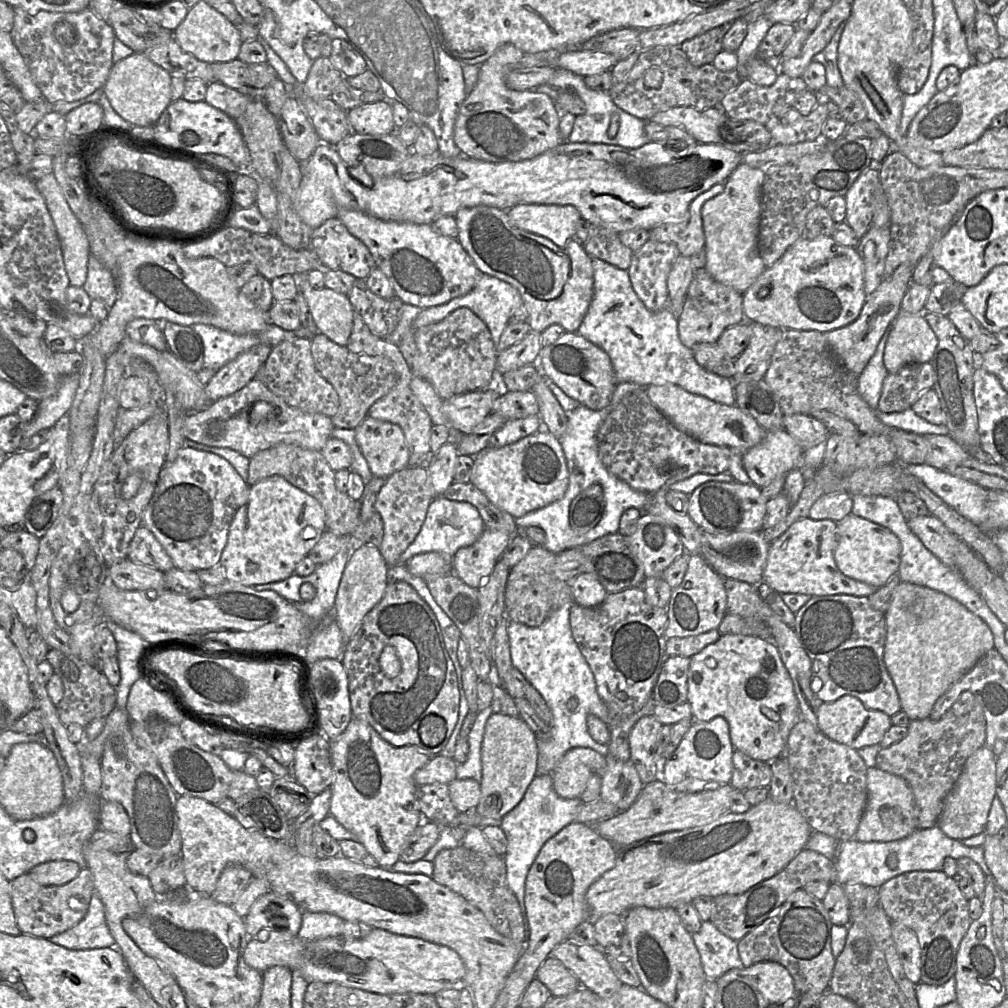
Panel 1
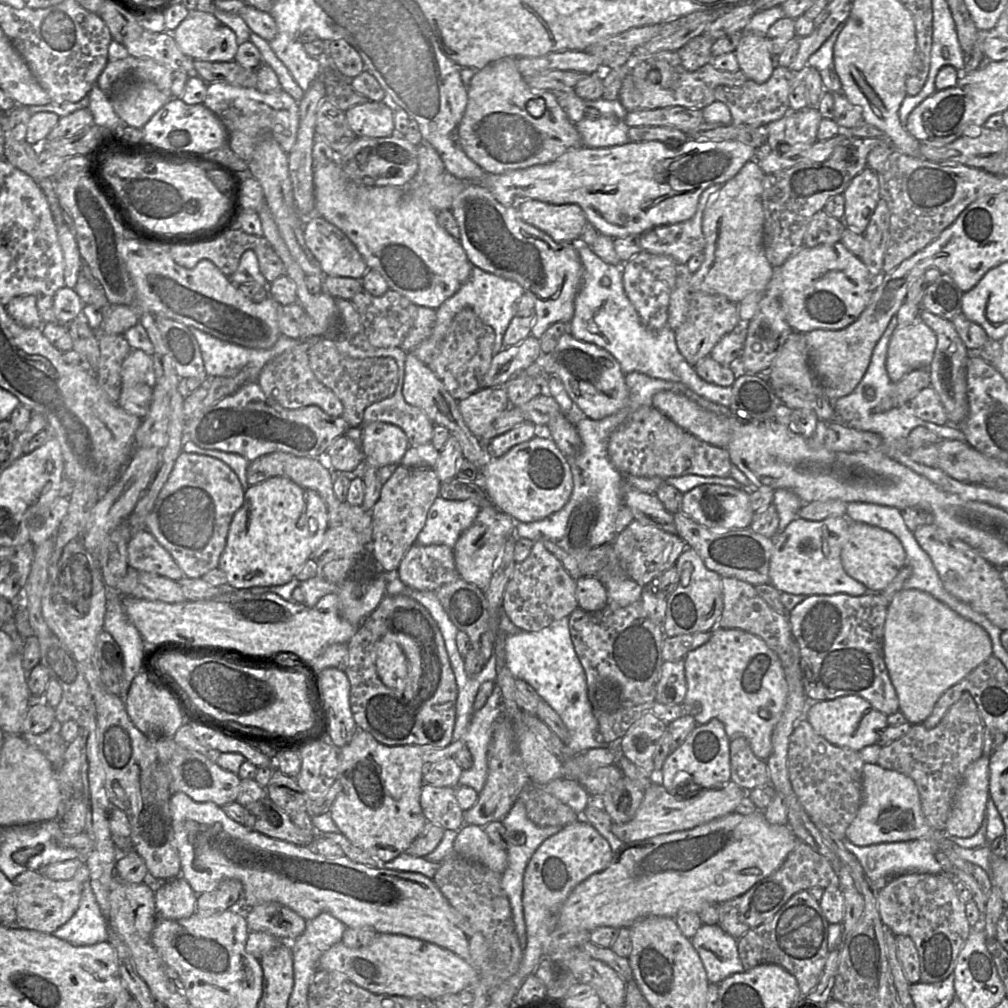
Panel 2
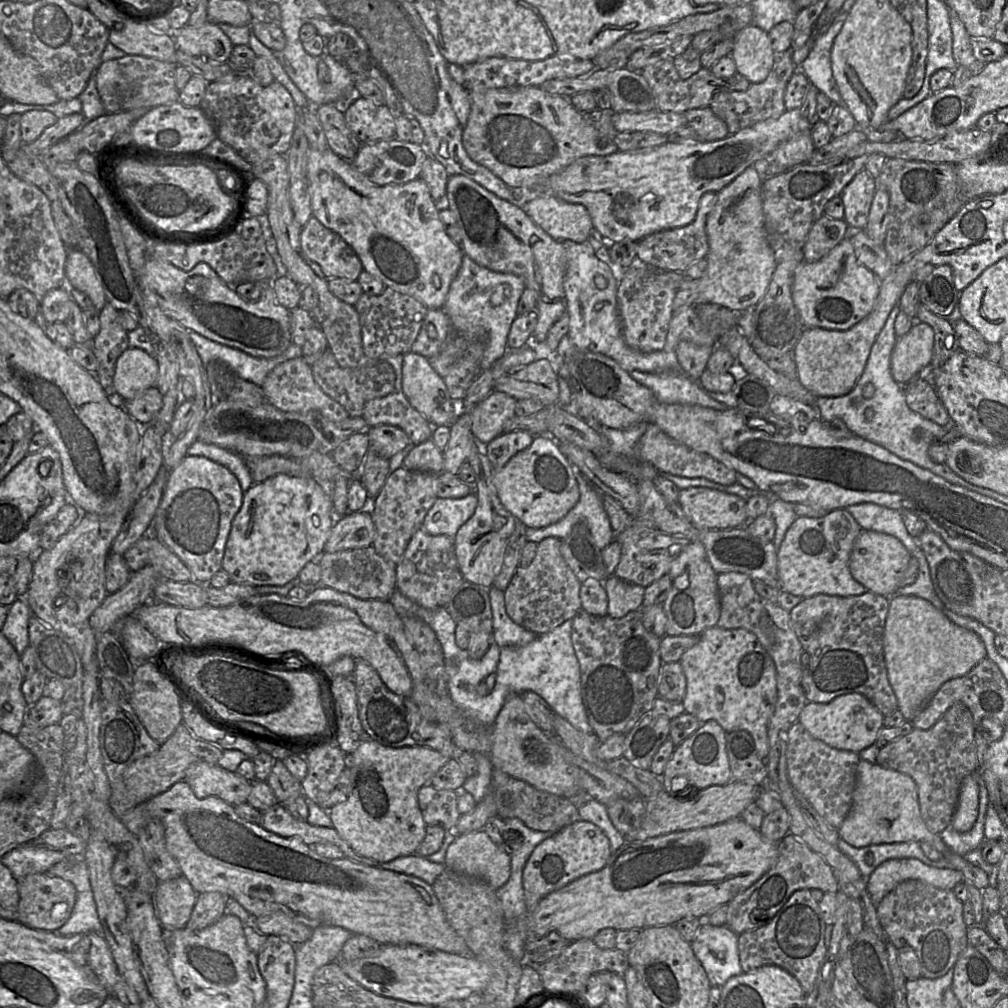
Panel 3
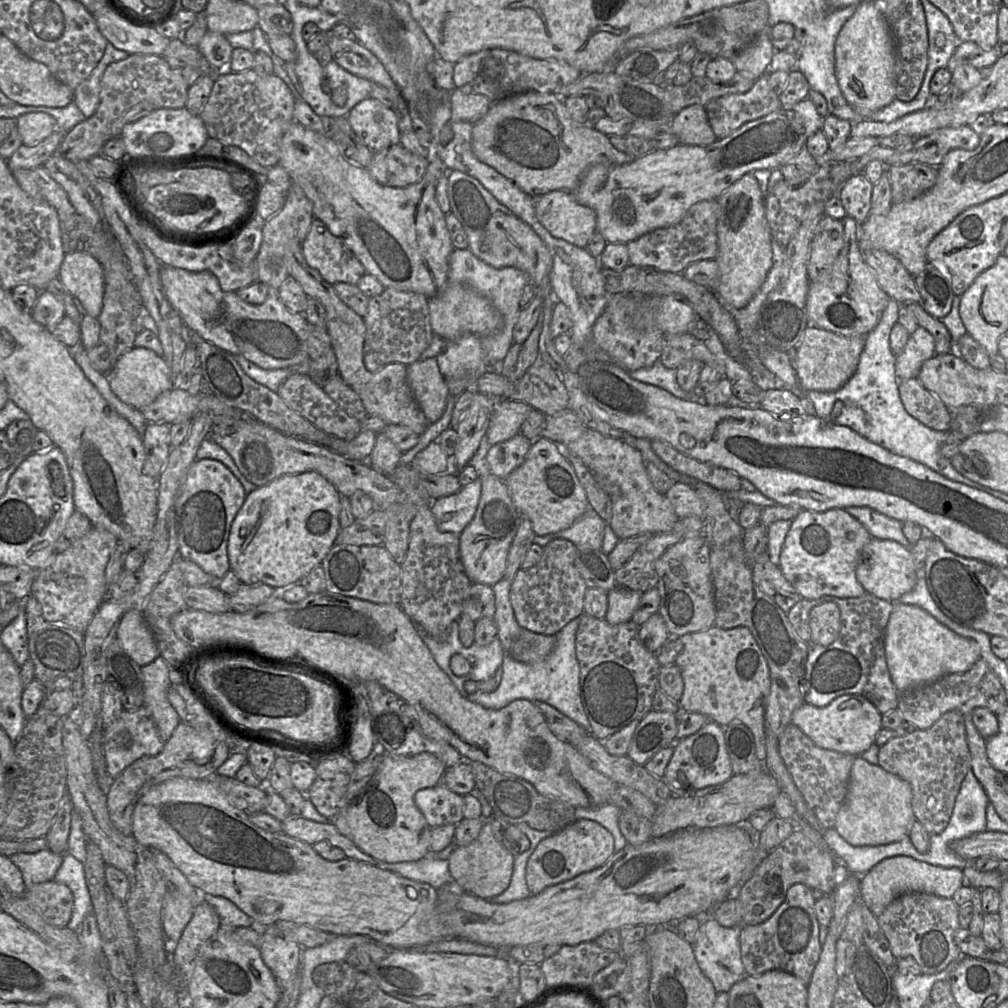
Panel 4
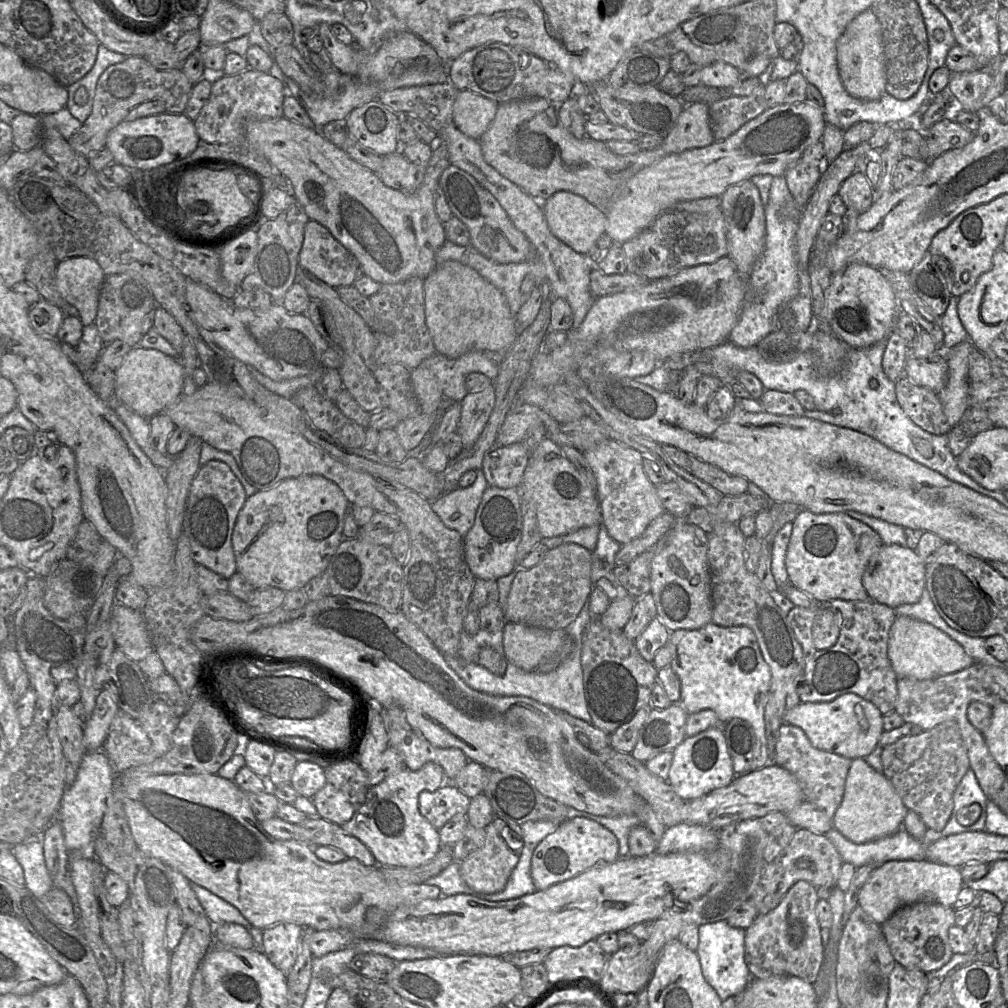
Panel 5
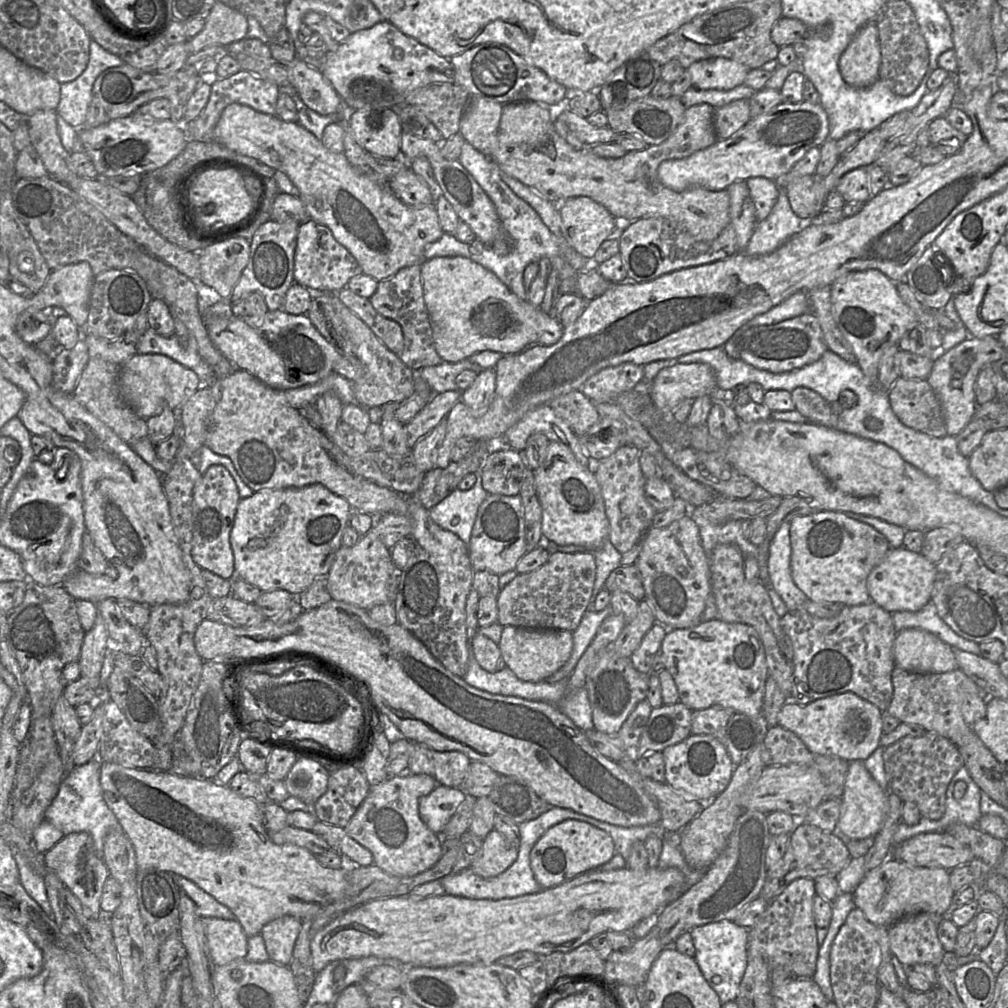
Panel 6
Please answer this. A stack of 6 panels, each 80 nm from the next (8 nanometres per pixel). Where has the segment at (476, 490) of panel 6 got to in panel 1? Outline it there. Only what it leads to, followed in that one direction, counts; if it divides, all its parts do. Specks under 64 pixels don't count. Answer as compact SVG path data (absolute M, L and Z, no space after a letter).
M437 496L428 507L420 532L401 554L399 564L405 564L413 556L425 552L441 552L453 557L458 549L474 544L484 529L483 519L472 504Z

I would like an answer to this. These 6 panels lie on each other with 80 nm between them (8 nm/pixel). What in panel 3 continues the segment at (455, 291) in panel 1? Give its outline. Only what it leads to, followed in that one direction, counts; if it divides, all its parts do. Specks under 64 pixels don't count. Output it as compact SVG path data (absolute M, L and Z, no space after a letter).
M329 148L324 151L310 149L307 163L307 178L311 196L312 216L319 220L326 228L337 233L354 250L366 272L380 279L386 287L415 298L428 309L441 309L443 307L450 284L461 267L464 252L461 246L453 242L446 233L445 226L439 217L440 206L433 200L428 185L422 178L417 178L401 185L390 184L378 186L359 173L351 162L341 158Z

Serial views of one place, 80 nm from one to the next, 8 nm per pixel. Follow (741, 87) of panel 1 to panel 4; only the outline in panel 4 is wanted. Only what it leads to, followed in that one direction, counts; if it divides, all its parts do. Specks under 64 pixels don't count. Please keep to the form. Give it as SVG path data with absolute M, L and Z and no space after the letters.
M765 73L749 91L711 99L705 110L716 138L722 139L743 124L764 117L781 106L780 96L770 89L769 73Z

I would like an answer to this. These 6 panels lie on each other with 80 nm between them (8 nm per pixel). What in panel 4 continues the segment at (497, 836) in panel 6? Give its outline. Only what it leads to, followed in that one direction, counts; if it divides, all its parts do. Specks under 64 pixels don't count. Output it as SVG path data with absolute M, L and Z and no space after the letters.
M485 821L479 836L467 846L457 846L449 856L448 863L451 876L466 892L489 900L509 887L514 860L515 856L495 838L490 822Z

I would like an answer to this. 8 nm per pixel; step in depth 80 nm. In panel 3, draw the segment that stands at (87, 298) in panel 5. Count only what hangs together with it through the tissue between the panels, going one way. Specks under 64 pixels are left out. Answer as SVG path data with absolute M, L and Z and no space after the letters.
M68 249L65 281L70 288L85 293L95 310L102 311L107 302L102 283L89 258L79 249Z

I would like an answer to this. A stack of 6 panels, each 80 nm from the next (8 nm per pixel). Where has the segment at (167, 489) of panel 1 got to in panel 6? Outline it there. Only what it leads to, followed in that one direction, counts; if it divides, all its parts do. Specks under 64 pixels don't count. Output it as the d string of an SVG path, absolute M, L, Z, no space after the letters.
M221 465L210 466L196 482L192 498L193 560L203 570L208 570L226 580L235 579L230 533L241 498L233 477Z

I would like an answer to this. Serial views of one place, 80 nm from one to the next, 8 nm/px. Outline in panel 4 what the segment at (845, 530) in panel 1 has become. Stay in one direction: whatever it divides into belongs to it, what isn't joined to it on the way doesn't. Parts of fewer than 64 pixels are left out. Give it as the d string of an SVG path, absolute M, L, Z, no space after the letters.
M871 538L863 547L856 566L856 577L865 591L877 598L896 602L916 585L916 570L910 548L892 540Z

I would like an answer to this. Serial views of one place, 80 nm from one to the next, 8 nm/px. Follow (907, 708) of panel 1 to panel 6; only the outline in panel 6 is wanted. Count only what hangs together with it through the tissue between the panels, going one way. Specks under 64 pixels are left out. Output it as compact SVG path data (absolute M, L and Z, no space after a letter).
M921 629L897 632L893 656L896 666L912 673L944 673L958 668L953 647Z

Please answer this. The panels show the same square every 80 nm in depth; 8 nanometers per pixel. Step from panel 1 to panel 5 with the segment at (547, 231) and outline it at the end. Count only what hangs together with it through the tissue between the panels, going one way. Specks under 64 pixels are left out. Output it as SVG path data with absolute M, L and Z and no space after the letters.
M559 191L541 203L551 232L580 254L588 256L597 240L606 233L606 212L582 196L569 191Z

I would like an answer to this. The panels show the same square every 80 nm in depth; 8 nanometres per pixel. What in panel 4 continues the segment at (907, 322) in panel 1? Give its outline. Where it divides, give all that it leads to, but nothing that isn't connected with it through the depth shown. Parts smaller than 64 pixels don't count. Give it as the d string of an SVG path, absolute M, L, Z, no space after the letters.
M918 327L908 338L903 351L896 356L895 373L898 381L917 378L924 362L935 355L933 336Z

